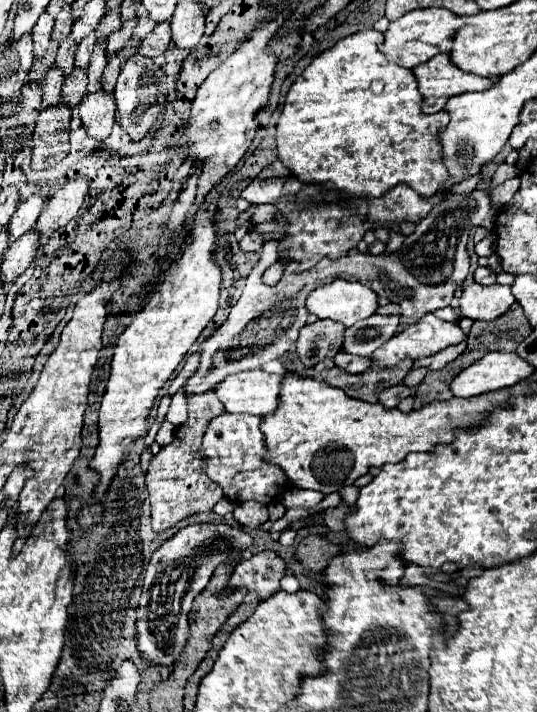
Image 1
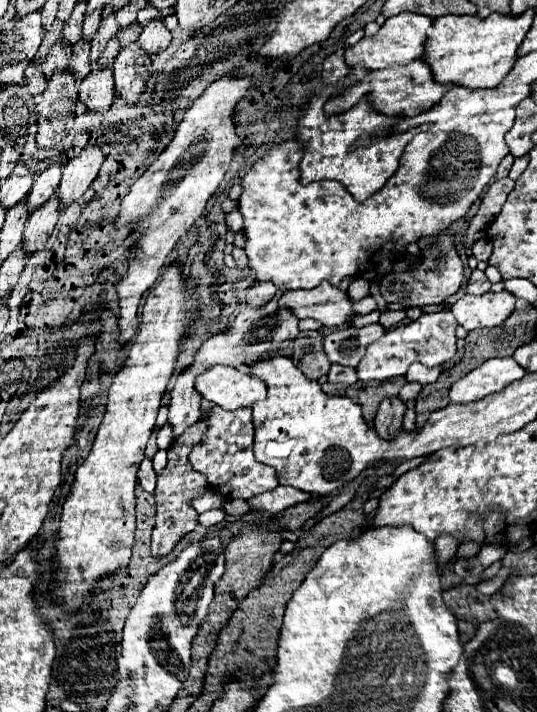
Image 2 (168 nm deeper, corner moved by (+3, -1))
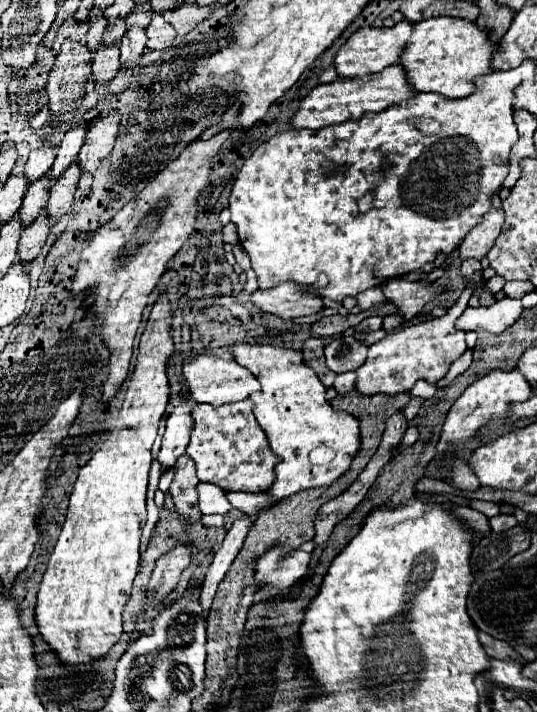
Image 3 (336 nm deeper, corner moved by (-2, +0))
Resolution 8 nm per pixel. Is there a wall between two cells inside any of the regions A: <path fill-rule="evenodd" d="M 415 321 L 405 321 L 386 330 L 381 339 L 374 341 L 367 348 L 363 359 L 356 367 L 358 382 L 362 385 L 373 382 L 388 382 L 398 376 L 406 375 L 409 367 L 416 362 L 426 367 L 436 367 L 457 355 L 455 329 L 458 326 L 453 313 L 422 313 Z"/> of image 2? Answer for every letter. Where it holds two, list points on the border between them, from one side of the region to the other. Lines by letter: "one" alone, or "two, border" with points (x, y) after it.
A: one

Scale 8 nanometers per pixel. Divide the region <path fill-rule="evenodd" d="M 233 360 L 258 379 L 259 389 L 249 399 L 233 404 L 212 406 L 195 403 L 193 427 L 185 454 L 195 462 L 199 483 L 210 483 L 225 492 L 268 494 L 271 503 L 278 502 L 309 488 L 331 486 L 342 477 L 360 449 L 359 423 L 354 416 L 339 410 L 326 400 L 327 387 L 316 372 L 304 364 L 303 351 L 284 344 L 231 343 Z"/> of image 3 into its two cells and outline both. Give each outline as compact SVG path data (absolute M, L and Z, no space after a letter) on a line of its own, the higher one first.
M237 341L231 343L233 360L248 369L258 379L259 389L249 399L253 402L253 413L259 426L264 429L270 448L279 457L275 466L273 486L265 490L271 503L278 502L309 488L331 486L342 477L360 449L359 423L354 416L339 410L326 400L327 387L316 372L304 364L303 351L293 350L284 344L249 343Z
M251 399L233 404L212 406L205 403L195 403L191 411L193 427L185 454L195 462L199 483L210 483L222 488L225 492L264 493L273 486L275 466L279 464L279 457L270 448L264 429L259 426L254 417Z

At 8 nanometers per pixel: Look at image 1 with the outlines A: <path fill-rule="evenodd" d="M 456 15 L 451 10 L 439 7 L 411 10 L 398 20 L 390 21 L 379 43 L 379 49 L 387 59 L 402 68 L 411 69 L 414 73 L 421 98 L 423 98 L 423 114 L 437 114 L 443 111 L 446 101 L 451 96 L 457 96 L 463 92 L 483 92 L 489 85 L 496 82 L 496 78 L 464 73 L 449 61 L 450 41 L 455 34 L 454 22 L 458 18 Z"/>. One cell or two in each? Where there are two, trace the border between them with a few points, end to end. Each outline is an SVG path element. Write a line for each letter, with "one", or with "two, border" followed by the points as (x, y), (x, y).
A: two, border (448, 53), (437, 53), (426, 61), (410, 68)

